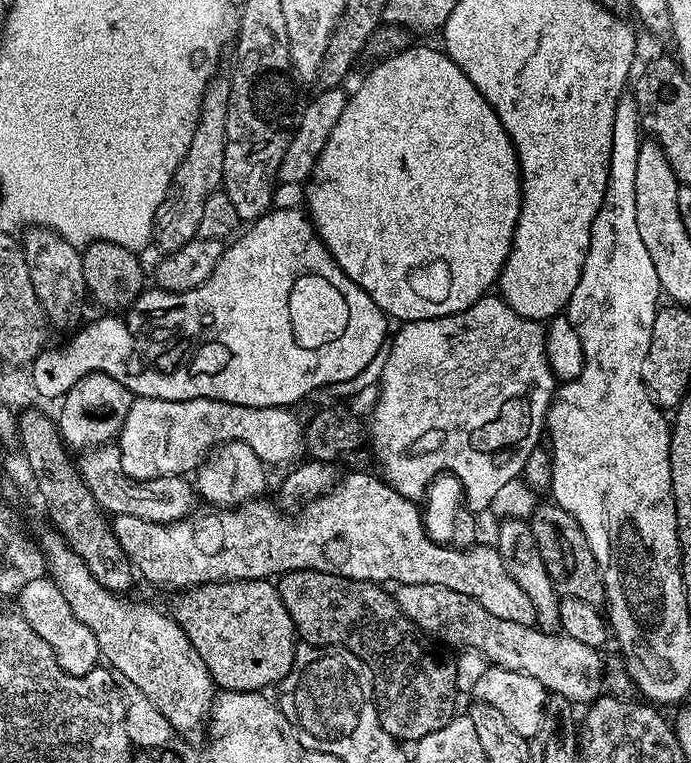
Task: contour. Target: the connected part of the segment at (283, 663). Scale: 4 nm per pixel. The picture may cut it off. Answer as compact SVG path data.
M271 579L263 580L219 580L213 584L200 584L196 588L175 593L176 601L170 607L170 615L176 625L184 631L186 638L198 650L198 658L206 662L212 683L226 692L258 692L279 685L292 669L296 657L298 637L290 618L290 610L280 597L280 589Z

